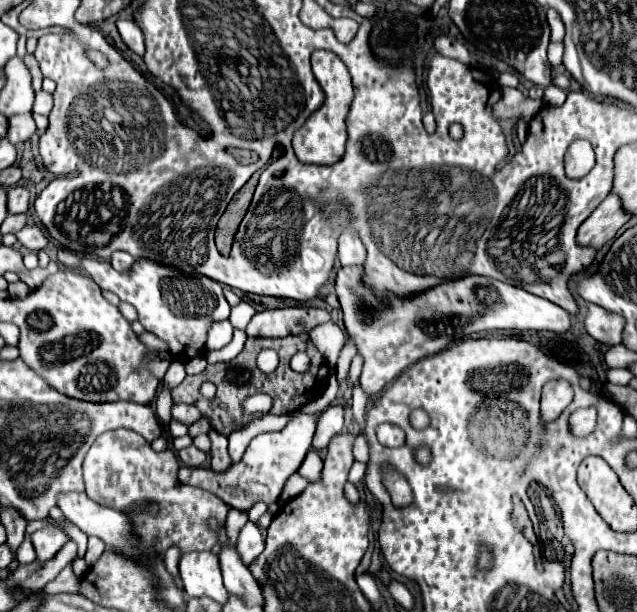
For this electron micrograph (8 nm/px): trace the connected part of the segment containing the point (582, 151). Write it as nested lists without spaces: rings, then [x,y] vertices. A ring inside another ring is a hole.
[[[582,139],[574,141],[564,156],[564,166],[568,177],[584,177],[594,167],[594,151],[591,144]]]

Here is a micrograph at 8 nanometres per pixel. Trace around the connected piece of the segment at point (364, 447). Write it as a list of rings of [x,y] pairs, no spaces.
[[[359,434],[353,445],[353,456],[356,461],[367,463],[369,460],[369,447],[365,437]]]

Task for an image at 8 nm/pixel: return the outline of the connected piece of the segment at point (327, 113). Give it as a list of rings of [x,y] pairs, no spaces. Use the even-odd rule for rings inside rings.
[[[316,51],[312,53],[312,73],[316,77],[316,81],[320,83],[326,99],[322,103],[322,107],[318,111],[314,111],[310,115],[310,119],[294,133],[294,151],[296,157],[304,163],[318,163],[318,165],[332,165],[338,163],[344,157],[346,151],[346,141],[348,141],[348,133],[346,133],[346,117],[350,111],[350,103],[352,103],[352,81],[350,81],[350,73],[344,67],[344,63],[330,51]]]

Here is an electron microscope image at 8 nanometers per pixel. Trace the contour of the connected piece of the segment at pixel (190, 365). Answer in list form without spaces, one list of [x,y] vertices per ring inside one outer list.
[[[204,353],[196,355],[196,359],[190,359],[190,361],[186,363],[186,373],[188,373],[188,375],[202,373],[204,369],[206,369],[206,357],[204,357]]]

